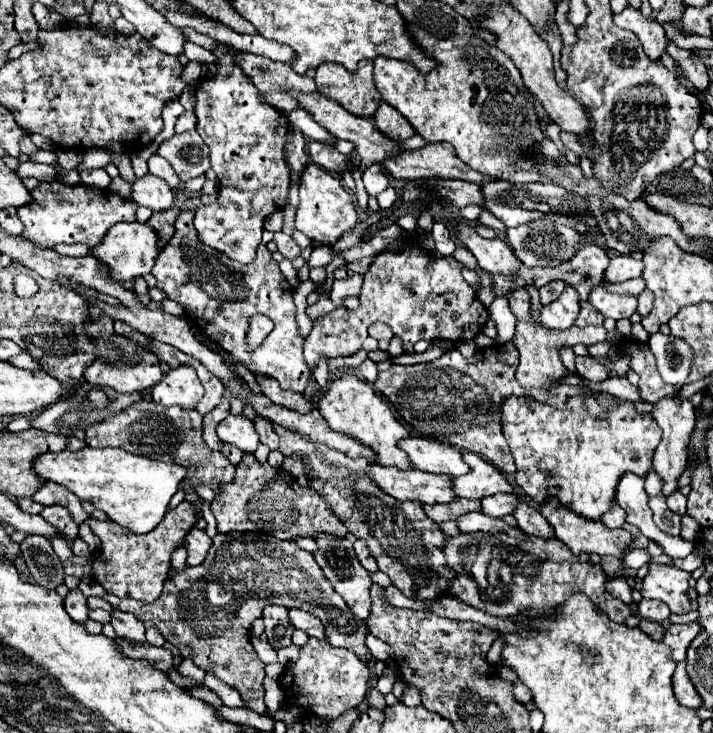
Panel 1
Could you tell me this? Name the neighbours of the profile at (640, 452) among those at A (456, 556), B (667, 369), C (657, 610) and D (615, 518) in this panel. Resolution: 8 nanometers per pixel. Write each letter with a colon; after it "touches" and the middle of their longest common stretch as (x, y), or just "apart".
A: apart
B: apart
C: apart
D: touches (607, 510)

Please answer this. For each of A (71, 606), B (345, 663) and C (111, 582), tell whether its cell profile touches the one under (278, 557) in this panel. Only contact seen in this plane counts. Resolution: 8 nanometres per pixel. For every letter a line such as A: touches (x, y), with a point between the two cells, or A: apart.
A: touches (82, 592)
B: touches (343, 648)
C: touches (131, 598)

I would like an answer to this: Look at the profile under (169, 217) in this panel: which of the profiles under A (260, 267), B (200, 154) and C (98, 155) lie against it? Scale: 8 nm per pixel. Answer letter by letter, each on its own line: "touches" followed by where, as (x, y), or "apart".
A: touches (174, 229)
B: apart
C: apart

